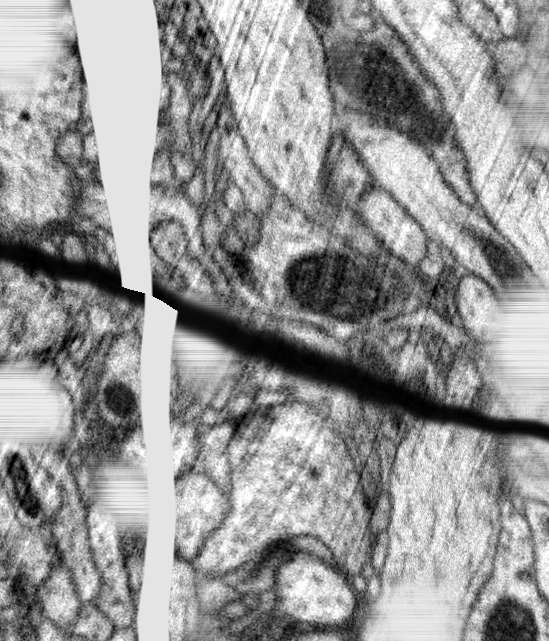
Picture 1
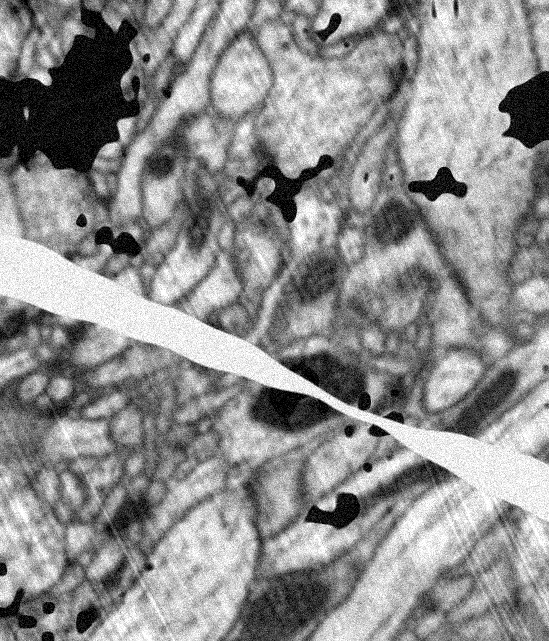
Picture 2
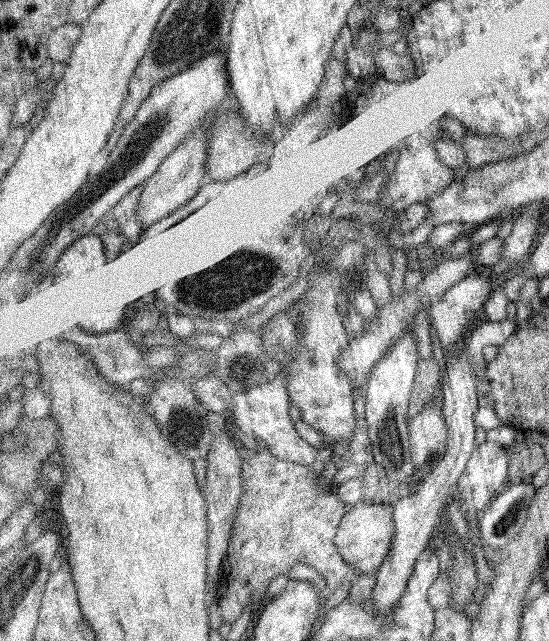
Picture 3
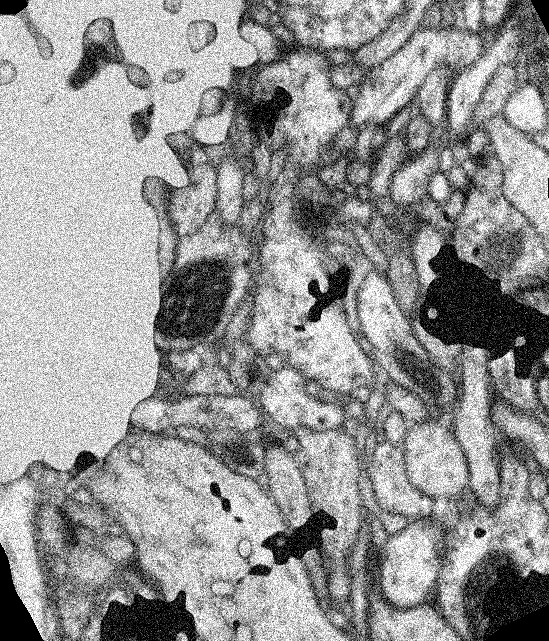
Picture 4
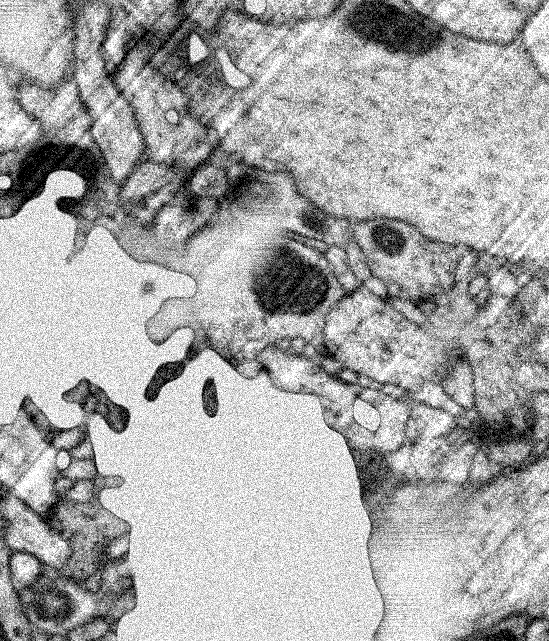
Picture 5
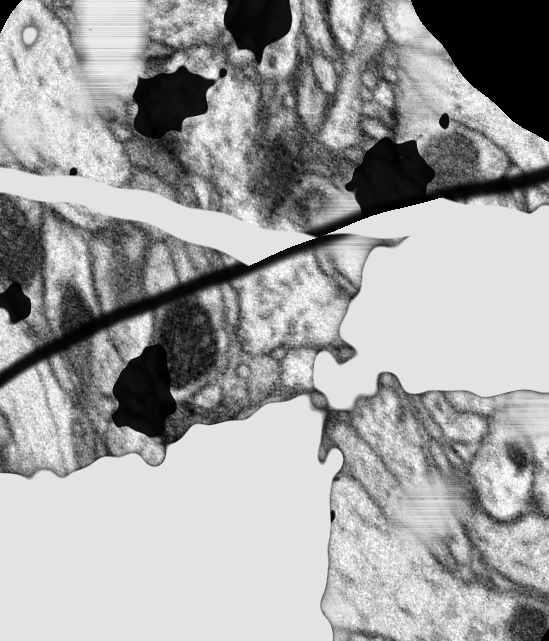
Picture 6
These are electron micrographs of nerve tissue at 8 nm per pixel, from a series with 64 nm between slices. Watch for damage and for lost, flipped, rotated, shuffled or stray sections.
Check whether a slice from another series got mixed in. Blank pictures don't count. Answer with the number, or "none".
5

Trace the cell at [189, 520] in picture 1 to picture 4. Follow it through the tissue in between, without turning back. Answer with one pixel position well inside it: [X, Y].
[435, 461]

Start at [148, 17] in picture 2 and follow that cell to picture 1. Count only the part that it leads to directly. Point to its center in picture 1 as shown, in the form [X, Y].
[57, 598]

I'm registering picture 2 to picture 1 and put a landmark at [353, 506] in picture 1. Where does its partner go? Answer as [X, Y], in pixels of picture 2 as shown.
[366, 90]

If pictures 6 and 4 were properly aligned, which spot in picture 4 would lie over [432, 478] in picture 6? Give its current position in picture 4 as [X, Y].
[347, 535]

